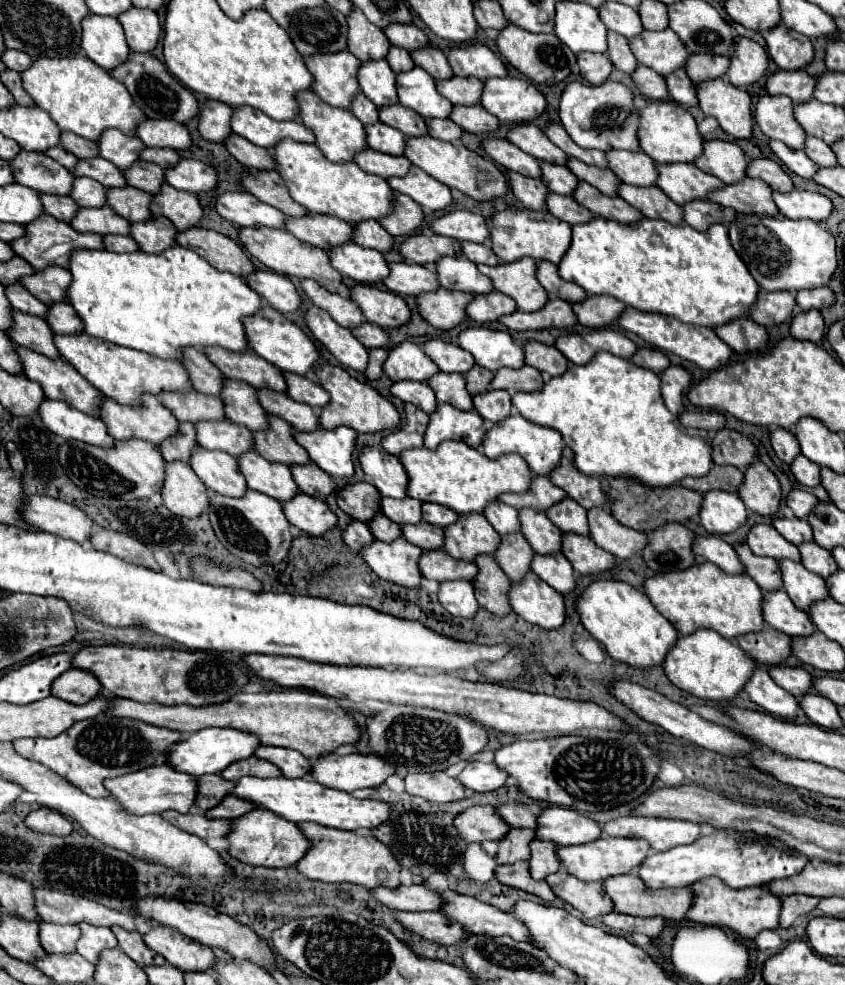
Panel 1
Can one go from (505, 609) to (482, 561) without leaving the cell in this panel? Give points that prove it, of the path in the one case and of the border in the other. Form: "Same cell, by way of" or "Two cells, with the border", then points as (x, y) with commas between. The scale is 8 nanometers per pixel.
Same cell, by way of (491, 585)

